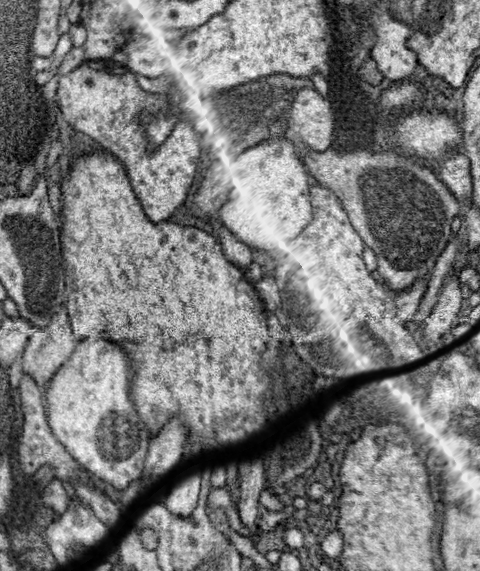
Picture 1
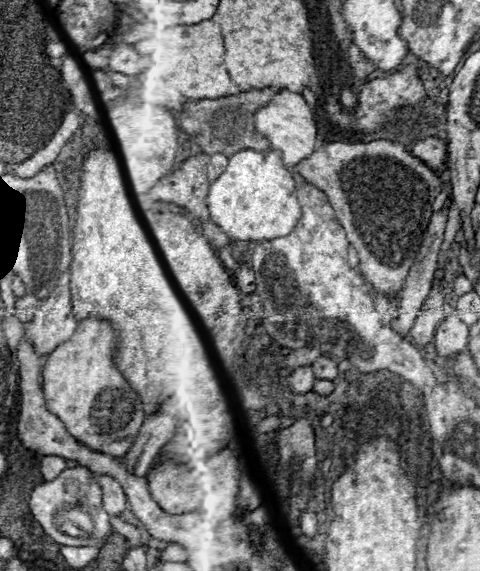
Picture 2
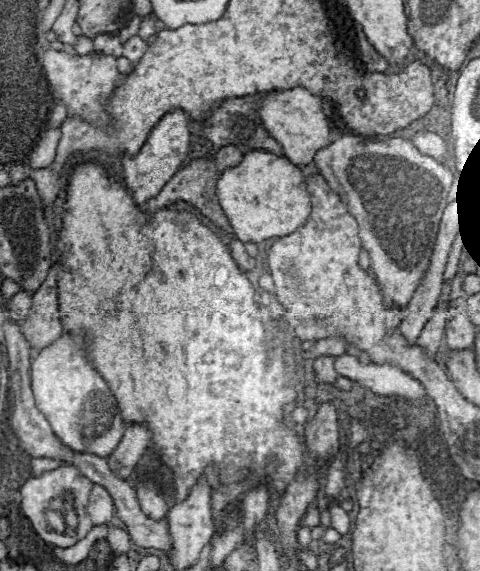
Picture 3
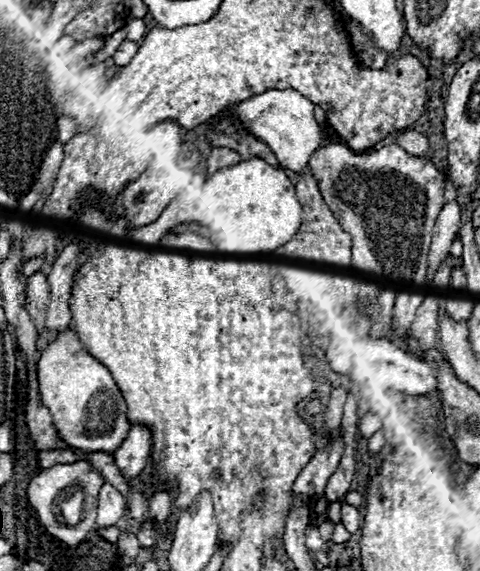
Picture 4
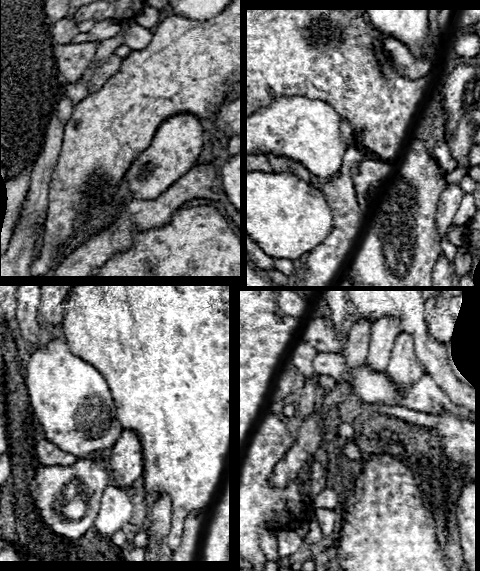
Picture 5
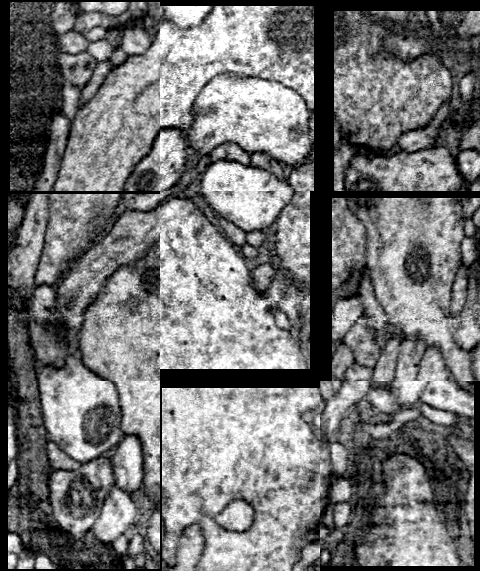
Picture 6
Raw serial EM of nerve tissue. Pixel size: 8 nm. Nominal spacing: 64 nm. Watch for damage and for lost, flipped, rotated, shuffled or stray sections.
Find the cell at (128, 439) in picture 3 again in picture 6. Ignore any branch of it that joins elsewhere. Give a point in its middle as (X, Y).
(128, 461)

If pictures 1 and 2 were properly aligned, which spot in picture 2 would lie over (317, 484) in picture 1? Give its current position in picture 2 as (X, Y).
(308, 513)

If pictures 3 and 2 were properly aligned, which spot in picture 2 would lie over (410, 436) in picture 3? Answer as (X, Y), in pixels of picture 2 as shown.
(395, 438)

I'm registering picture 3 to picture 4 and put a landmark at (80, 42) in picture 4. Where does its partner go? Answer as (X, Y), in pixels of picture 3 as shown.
(89, 33)

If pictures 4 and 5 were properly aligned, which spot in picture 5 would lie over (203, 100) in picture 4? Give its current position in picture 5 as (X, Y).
(221, 91)

